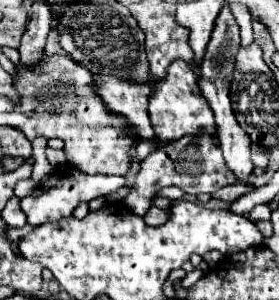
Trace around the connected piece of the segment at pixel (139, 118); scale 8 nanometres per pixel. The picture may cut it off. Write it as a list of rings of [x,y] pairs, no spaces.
[[[99,75],[95,79],[95,85],[99,87],[99,95],[107,103],[107,107],[111,107],[111,111],[127,115],[127,121],[139,127],[141,139],[155,137],[155,133],[151,131],[151,123],[147,119],[147,87],[107,75]]]

